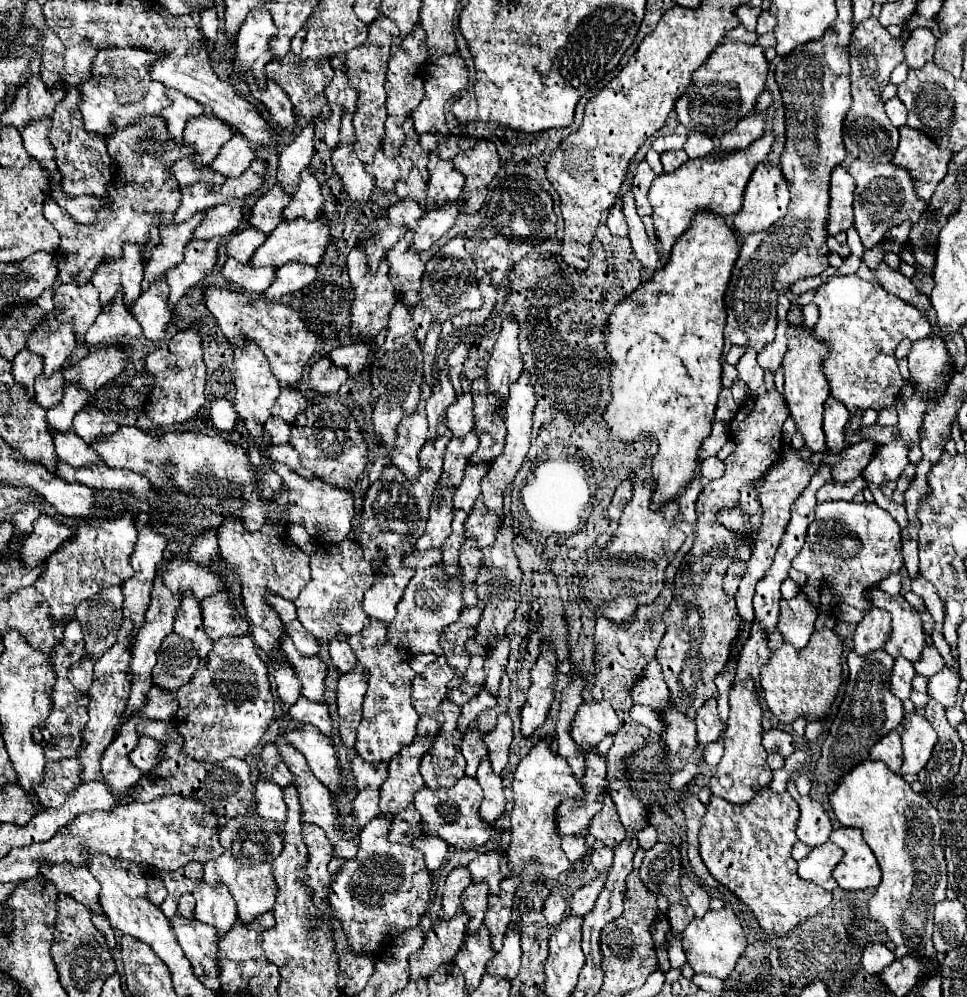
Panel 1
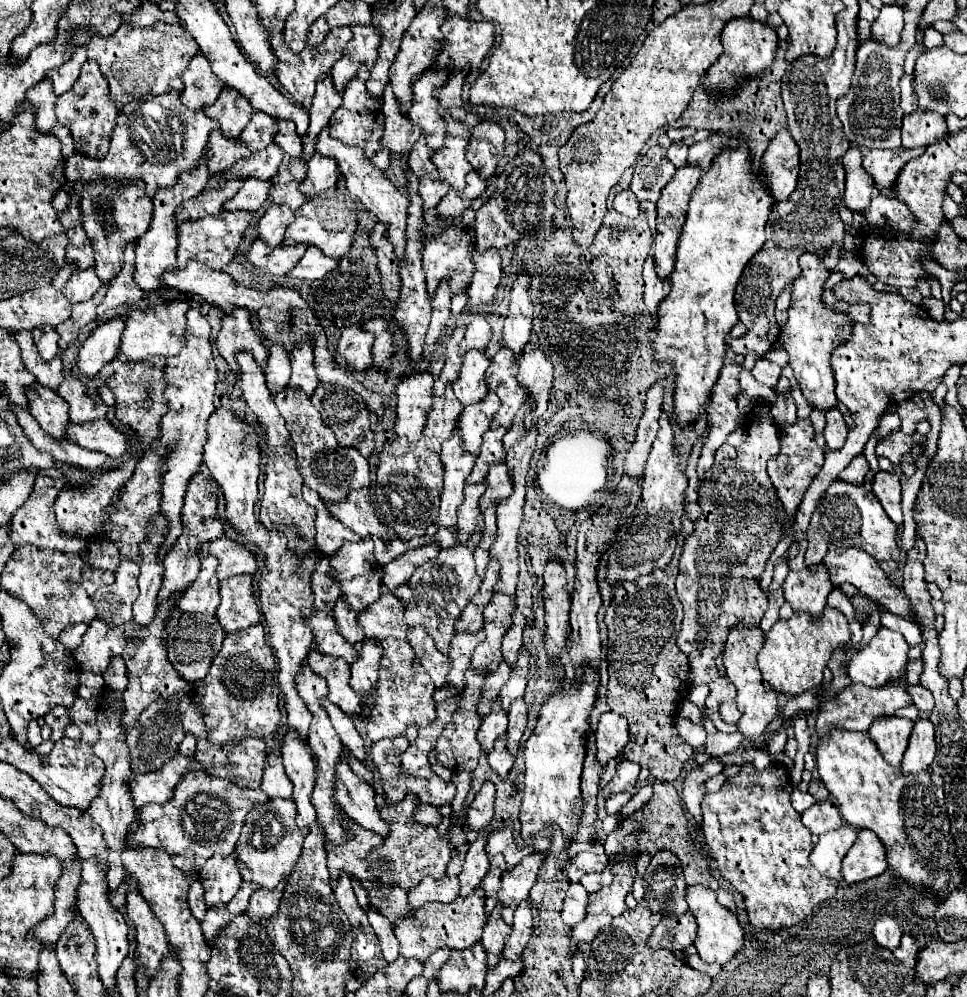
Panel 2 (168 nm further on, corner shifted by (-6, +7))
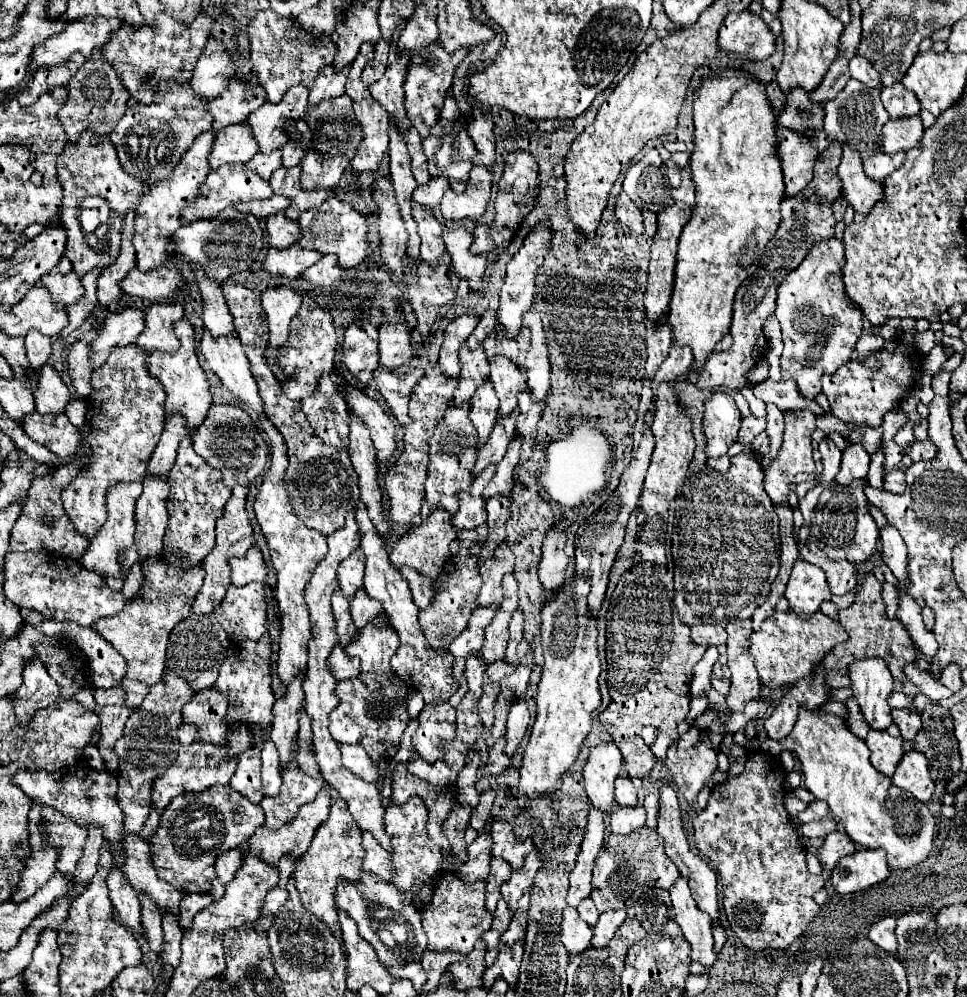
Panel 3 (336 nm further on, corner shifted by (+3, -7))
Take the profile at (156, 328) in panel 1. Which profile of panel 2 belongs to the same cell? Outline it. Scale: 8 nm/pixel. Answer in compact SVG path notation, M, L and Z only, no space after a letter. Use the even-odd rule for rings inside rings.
M205 150L203 156L197 160L197 168L191 174L181 174L177 178L177 182L173 186L165 186L159 188L153 196L153 218L149 224L149 230L137 240L135 246L135 254L137 254L137 262L135 262L135 282L141 286L143 292L157 292L161 282L161 272L165 272L165 268L173 268L175 266L175 258L177 258L177 224L175 224L175 210L179 208L179 204L187 198L197 196L207 180L209 180L209 170L207 170L207 160L211 158L211 152Z

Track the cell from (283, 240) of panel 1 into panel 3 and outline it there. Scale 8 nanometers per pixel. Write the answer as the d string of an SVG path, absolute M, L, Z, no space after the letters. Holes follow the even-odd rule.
M336 196L324 200L320 206L316 206L316 210L306 210L300 216L300 232L302 232L298 240L300 246L318 250L322 254L336 254L340 268L358 266L370 254L366 240L368 232L366 218L360 216L350 204L340 202Z

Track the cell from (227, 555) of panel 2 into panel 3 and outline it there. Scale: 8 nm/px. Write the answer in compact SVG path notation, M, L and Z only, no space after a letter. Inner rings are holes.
M252 546L244 558L232 558L232 584L244 586L248 582L262 582L266 578L266 566L258 546Z

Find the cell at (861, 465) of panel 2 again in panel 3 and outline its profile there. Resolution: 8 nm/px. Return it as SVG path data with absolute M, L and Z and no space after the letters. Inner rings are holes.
M850 444L842 452L840 472L834 480L842 486L848 486L852 480L860 480L868 474L868 464L870 464L868 452L860 444Z

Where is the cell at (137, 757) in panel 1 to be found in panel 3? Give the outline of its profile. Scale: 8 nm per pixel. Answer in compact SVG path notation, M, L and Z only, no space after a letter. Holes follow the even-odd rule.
M182 724L177 732L177 737L181 745L190 745L196 738L196 727L189 724Z

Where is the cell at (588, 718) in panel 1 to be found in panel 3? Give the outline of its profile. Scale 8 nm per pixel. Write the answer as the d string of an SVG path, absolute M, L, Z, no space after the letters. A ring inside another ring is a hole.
M614 742L596 746L588 754L584 766L586 796L602 812L611 812L614 805L614 780L622 766L620 748Z

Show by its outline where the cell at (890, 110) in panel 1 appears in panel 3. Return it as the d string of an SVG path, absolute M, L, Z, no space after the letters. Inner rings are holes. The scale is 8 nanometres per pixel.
M900 82L882 90L882 104L890 118L910 118L920 112L918 98L912 90L906 90Z

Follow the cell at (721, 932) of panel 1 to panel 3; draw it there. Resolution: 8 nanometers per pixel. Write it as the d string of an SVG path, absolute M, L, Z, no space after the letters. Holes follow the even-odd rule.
M678 878L676 884L670 888L670 898L672 898L672 908L676 912L674 920L680 924L684 938L692 946L690 958L700 962L704 968L710 968L716 960L718 954L714 950L714 938L712 938L712 922L708 914L704 914L688 888L686 878Z

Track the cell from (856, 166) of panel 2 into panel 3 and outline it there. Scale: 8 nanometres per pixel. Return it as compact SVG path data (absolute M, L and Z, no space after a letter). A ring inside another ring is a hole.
M842 146L842 162L838 166L838 178L842 182L842 198L848 206L854 208L856 214L868 214L868 210L884 196L884 188L880 182L866 178L862 170L860 152L850 146Z

